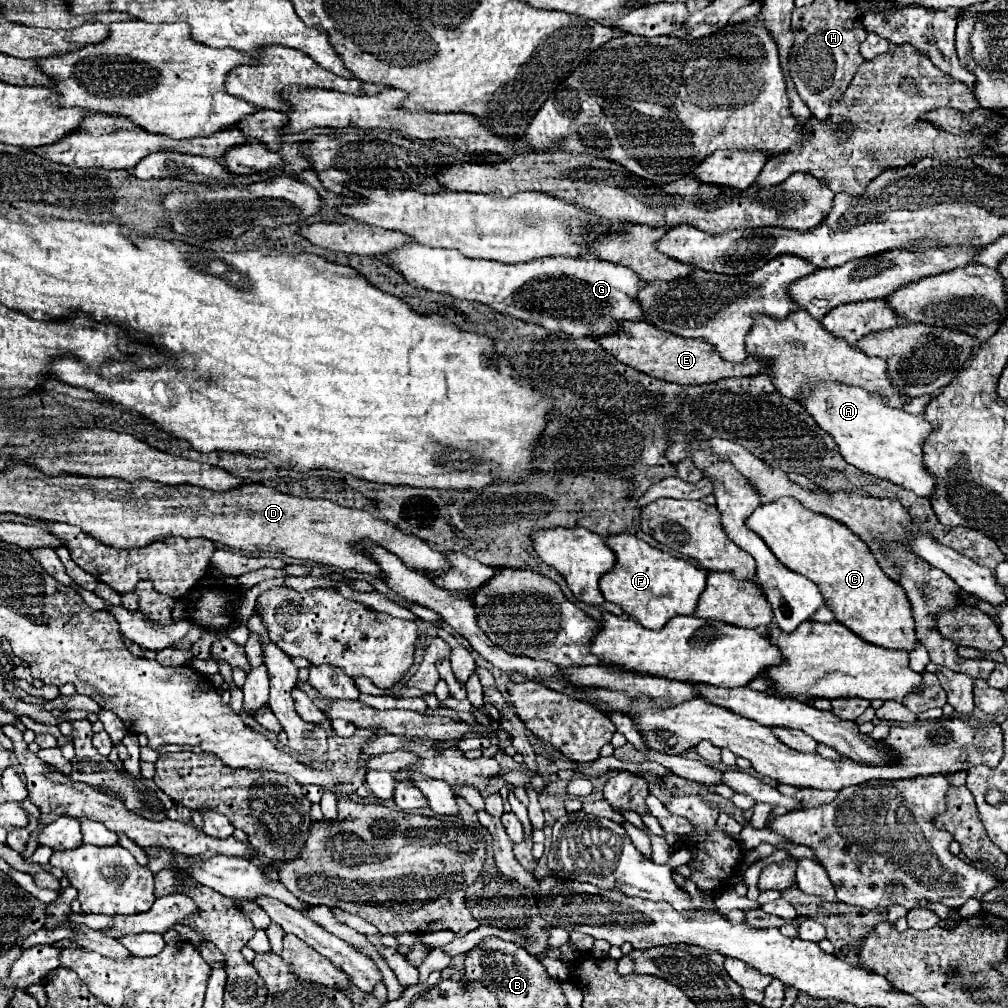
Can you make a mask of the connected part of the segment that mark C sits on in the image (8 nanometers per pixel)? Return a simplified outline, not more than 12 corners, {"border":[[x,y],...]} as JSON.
{"border":[[792,498],[746,526],[866,642],[914,648],[912,606],[844,524]]}

